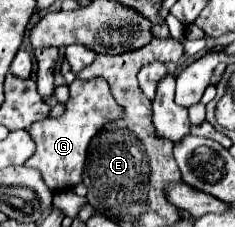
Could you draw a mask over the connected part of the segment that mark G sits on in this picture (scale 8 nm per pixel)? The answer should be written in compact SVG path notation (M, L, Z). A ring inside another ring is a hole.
M95 77L89 81L75 79L73 85L69 85L71 99L67 101L67 111L59 119L43 119L35 125L31 125L29 133L37 143L35 157L27 161L29 167L35 167L41 171L45 185L57 193L57 191L69 191L75 185L83 183L83 163L87 157L87 147L95 133L111 121L117 121L123 117L123 107L115 103L111 89L103 77Z

